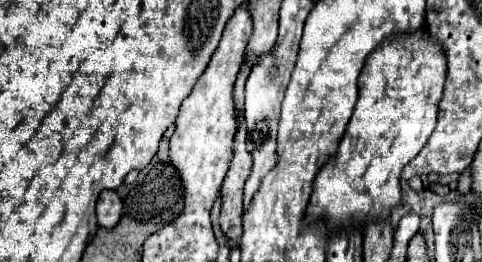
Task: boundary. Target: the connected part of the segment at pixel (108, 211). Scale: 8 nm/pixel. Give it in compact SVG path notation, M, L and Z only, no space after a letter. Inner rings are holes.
M104 190L100 192L98 204L96 204L96 214L98 214L98 224L104 228L114 228L116 222L120 220L122 214L122 200L114 190Z

